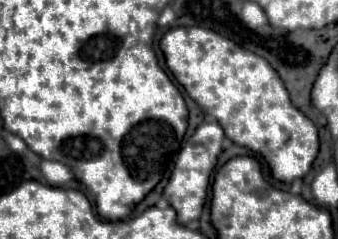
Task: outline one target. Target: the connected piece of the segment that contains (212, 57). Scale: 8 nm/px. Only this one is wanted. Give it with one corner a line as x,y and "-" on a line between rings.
203,27
169,29
159,47
177,83
185,87
205,115
217,119
233,143
259,153
271,167
273,177
283,183
307,175
319,153
317,129
291,105
283,81
263,57

